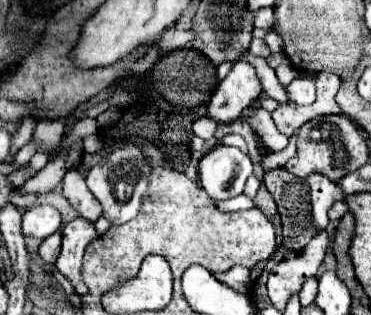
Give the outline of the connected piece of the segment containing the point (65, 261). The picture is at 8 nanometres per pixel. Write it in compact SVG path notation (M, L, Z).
M78 216L70 220L66 226L62 226L62 252L56 260L56 268L72 282L76 294L84 296L88 294L88 286L82 280L82 256L84 248L92 238L96 238L96 228L92 222L86 222L86 218Z

